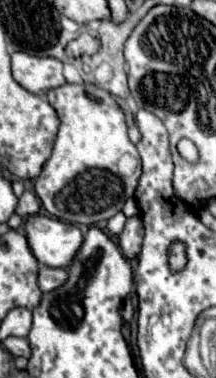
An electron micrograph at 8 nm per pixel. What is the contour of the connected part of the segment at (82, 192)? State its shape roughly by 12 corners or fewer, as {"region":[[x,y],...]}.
{"region":[[95,84],[45,94],[59,118],[33,180],[43,208],[97,224],[135,196],[141,160]]}

